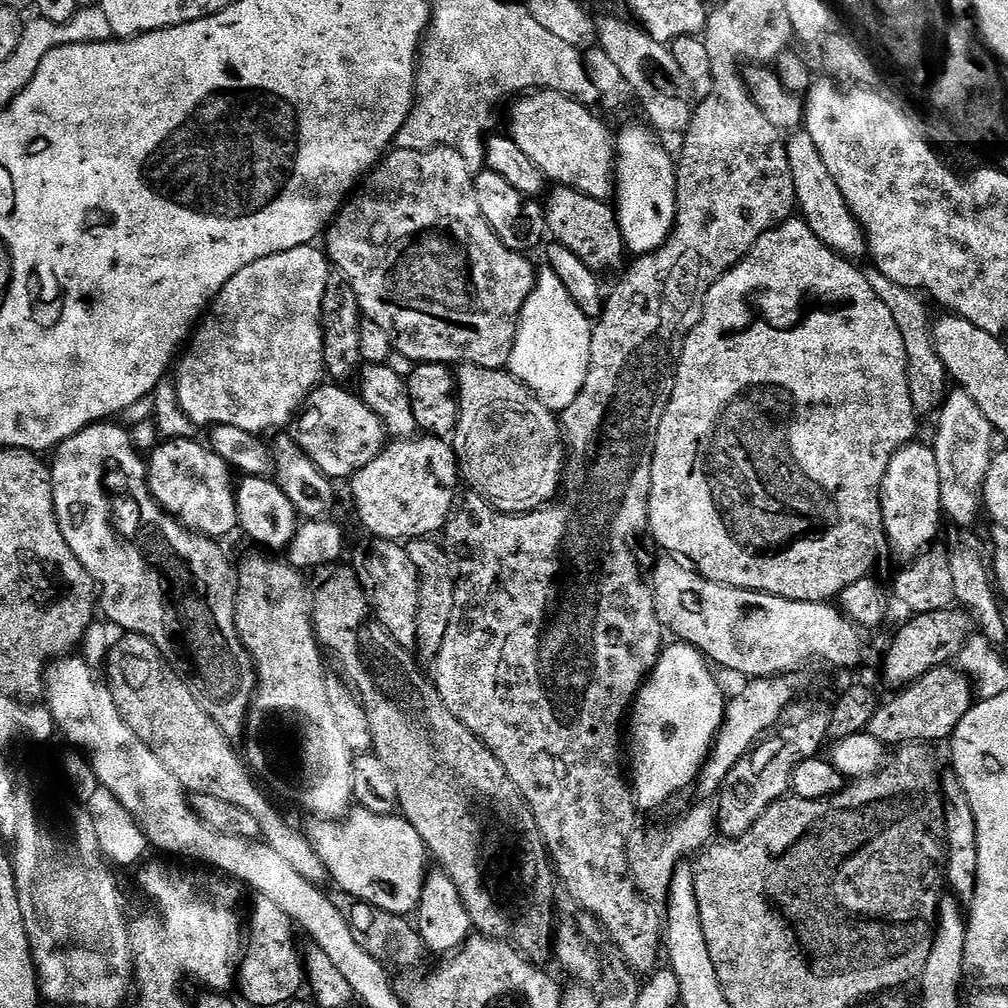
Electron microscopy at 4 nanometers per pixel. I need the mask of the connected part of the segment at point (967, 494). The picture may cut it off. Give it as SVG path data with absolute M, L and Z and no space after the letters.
M961 388L947 393L936 418L938 426L932 447L938 465L941 513L947 521L949 519L958 526L970 526L980 514L984 480L994 455L994 429L982 410L978 409L978 404Z

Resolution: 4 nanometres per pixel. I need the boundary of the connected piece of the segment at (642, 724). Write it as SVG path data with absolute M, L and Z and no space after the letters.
M675 641L669 643L661 651L659 660L652 668L652 672L648 676L648 679L640 685L640 691L636 693L636 698L632 701L632 707L630 709L630 728L632 724L632 768L630 764L630 787L633 796L636 798L637 809L660 808L667 800L674 799L679 792L684 792L687 788L689 791L689 789L695 785L697 776L704 765L704 761L707 759L708 753L712 749L713 740L716 738L716 734L724 720L726 695L724 696L724 692L720 689L720 684L716 681L713 673L715 674L715 671L713 670L711 663L699 649L692 647L690 644L685 644L683 641Z

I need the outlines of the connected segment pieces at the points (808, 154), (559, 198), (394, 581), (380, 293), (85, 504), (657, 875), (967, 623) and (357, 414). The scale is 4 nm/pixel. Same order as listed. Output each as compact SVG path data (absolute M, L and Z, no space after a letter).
M796 134L786 143L786 154L790 162L790 178L794 178L794 194L799 215L808 223L810 230L830 250L853 262L869 255L868 239L864 237L864 229L850 210L846 198L842 198L842 190L838 190L838 182L826 170L826 162L822 162L822 154L818 154L818 146L807 134Z
M556 186L547 193L544 220L548 224L547 235L555 243L566 246L566 250L574 250L574 254L578 254L578 258L582 258L592 272L619 273L625 267L624 239L620 223L616 220L615 207L611 203L590 198L573 188Z
M376 540L373 543L372 557L358 572L360 585L368 594L368 603L379 627L388 632L398 642L398 646L409 650L417 647L419 614L419 578L410 562L408 549L403 543L394 540Z
M400 146L389 151L381 159L379 165L363 177L362 183L355 189L354 195L337 212L335 220L327 225L327 236L326 255L334 265L335 271L348 280L350 286L354 286L354 294L360 303L361 313L378 326L382 326L382 330L386 330L386 334L392 339L393 349L399 355L401 352L406 359L412 360L411 362L416 364L446 364L449 366L473 364L479 368L507 369L508 359L514 350L516 324L520 320L520 311L526 298L536 285L538 268L537 265L534 266L528 261L531 259L525 253L507 248L502 242L502 238L498 238L498 234L494 234L494 230L488 225L486 218L482 218L482 210L478 210L474 172L468 167L466 158L462 158L460 152L455 152L447 146L426 148L422 152Z
M116 422L92 424L89 428L76 432L70 438L66 438L56 445L54 455L56 457L50 460L50 467L58 526L66 538L66 542L74 550L78 562L82 562L84 569L96 581L99 591L102 593L102 612L108 615L110 623L124 628L120 630L125 633L144 636L147 640L153 640L161 654L183 676L185 682L190 686L190 690L198 698L198 702L206 710L206 714L210 714L210 718L214 718L214 722L218 722L220 729L230 738L243 737L246 732L248 709L252 707L252 698L255 696L258 687L258 677L256 662L242 642L236 625L236 568L234 564L228 561L227 554L216 545L219 543L213 537L201 536L198 532L191 532L179 520L175 520L170 513L166 512L164 507L152 497L152 491L148 485L148 466L145 457L140 449L134 446L131 431L127 427L119 428Z
M702 800L696 804L698 805L670 825L656 840L652 839L643 828L637 828L627 840L628 865L637 881L637 888L641 895L647 896L653 903L660 904L669 899L669 892L676 880L674 874L680 860L699 853L715 837L713 834L716 834L719 821L717 803Z
M955 607L943 608L937 612L921 612L913 615L911 619L893 638L892 645L884 656L884 680L888 684L907 686L922 679L932 668L951 665L974 632L969 613Z
M324 382L308 395L308 403L304 405L298 416L300 432L295 433L298 443L306 450L306 454L333 481L350 478L362 466L370 466L374 458L386 446L386 429L384 423L366 406L355 391L347 392L347 387L336 382Z

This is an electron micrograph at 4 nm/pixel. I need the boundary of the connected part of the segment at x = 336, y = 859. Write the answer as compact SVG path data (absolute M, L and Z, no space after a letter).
M356 806L339 821L312 818L307 822L309 823L308 828L306 827L307 838L314 846L314 850L318 850L318 858L326 862L331 883L333 885L336 883L335 887L339 891L350 894L355 900L378 906L390 914L408 916L417 911L426 877L424 863L429 863L430 856L418 830L414 830L414 826L410 826L408 820L399 814L379 816Z

